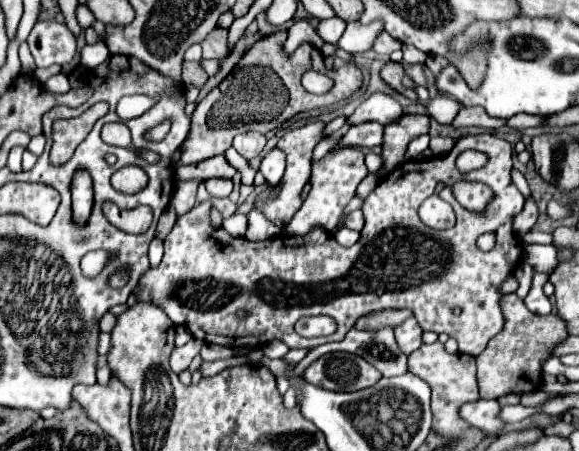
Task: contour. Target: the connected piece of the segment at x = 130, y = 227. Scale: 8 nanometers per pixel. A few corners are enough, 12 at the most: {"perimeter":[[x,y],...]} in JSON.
{"perimeter":[[114,203],[102,211],[114,227],[134,235],[148,231],[152,209],[122,211]]}

